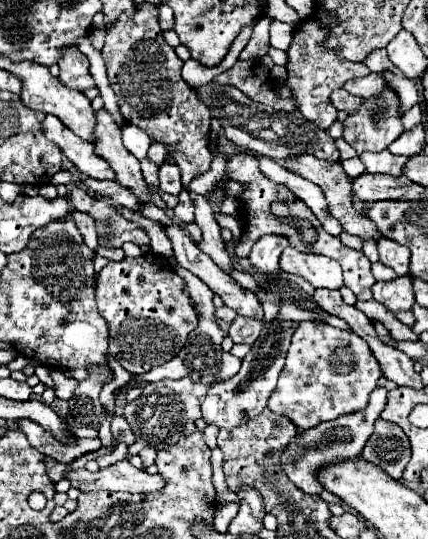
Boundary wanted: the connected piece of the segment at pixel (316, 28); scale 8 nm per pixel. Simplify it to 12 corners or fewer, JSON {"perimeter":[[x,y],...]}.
{"perimeter":[[313,17],[293,29],[287,79],[297,111],[329,129],[331,93],[369,75],[365,63],[323,47]]}

